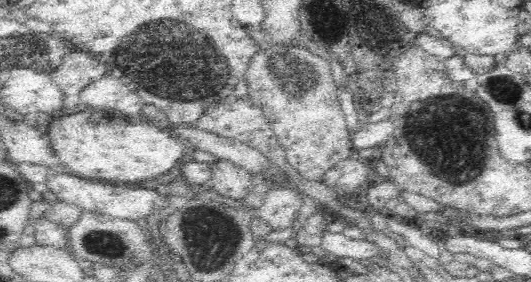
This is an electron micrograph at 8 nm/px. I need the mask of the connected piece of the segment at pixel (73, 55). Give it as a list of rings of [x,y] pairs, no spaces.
[[[78,50],[67,53],[62,63],[51,72],[50,78],[65,94],[75,94],[94,80],[109,74],[107,66],[90,54]]]

